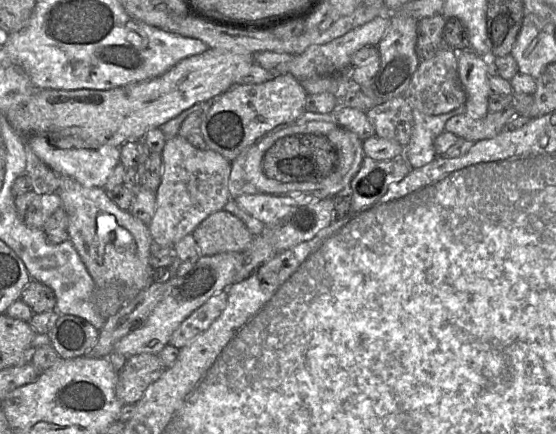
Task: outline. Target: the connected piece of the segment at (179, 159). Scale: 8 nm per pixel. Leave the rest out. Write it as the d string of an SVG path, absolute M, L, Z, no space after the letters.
M176 135L165 141L162 155L161 181L156 191L156 207L149 231L153 241L172 248L214 212L224 208L229 194L230 162L211 150L199 150L187 138Z

